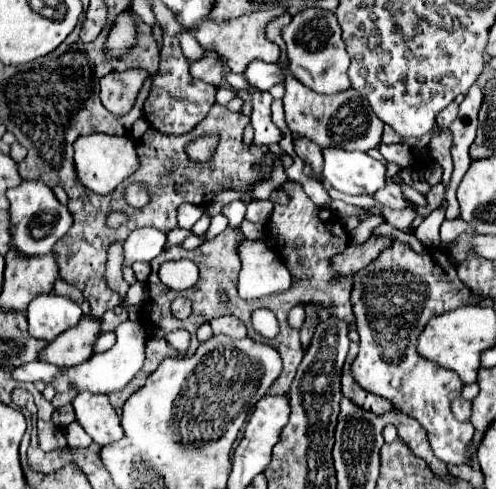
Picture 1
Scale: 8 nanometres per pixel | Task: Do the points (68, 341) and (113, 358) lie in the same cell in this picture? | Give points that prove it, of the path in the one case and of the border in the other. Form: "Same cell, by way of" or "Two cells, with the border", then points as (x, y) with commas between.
Two cells, with the border (38, 360), (46, 363), (51, 363), (52, 365), (58, 367), (68, 368), (75, 367), (81, 365), (82, 363), (85, 363), (93, 355)

